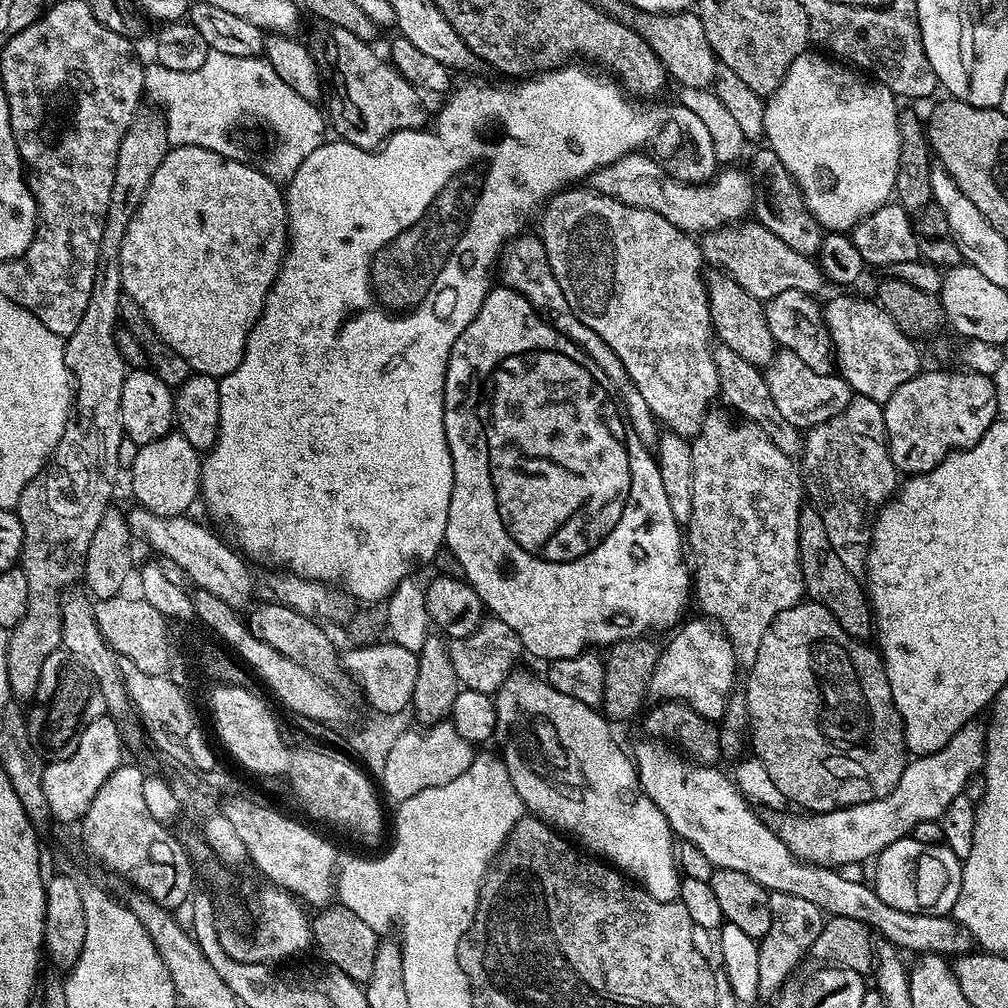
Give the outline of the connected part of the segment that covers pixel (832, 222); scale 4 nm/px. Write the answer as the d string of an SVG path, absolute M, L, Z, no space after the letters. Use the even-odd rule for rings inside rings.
M805 50L802 54L798 54L798 58L794 58L794 62L790 62L790 70L786 70L786 78L782 78L778 90L774 90L772 95L767 97L763 139L766 141L767 147L772 148L773 152L778 154L782 164L786 166L786 170L791 174L793 182L796 183L805 200L805 206L809 208L810 214L820 223L822 229L828 232L847 233L863 216L869 216L871 212L878 210L883 204L889 203L893 199L896 191L896 171L898 170L898 150L900 149L900 139L898 138L900 112L898 107L896 108L896 104L898 104L898 98L879 80L869 78L816 50Z

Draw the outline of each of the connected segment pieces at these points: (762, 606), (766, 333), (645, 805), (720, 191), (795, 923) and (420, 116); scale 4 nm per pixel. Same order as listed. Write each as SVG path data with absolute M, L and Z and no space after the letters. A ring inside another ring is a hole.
M709 414L704 417L700 425L700 432L691 441L692 457L694 458L694 510L690 514L686 525L686 548L690 553L691 563L694 565L694 600L700 603L700 608L705 617L711 618L724 629L729 642L736 655L736 663L740 666L750 666L758 658L758 646L762 646L762 634L774 622L782 610L790 610L790 606L801 603L805 599L806 589L802 578L802 566L800 565L800 551L798 550L798 518L800 509L805 507L806 493L801 469L793 457L782 454L778 446L770 440L766 430L750 420L741 419L740 424L727 420L724 416Z
M719 270L707 273L708 301L710 302L710 316L712 318L712 331L720 344L730 346L734 354L746 358L746 362L757 366L766 366L778 351L776 340L770 334L770 326L766 322L764 304L754 298L754 294L746 294L730 274Z
M513 671L512 675L506 678L504 685L494 693L494 699L497 710L496 731L498 739L500 738L501 742L504 743L504 749L502 749L504 765L510 774L510 782L514 782L514 790L518 790L518 798L522 798L525 809L531 815L535 816L537 820L544 821L545 824L555 828L557 832L571 838L577 845L585 844L585 846L580 846L587 849L593 857L607 862L617 870L622 870L625 877L631 878L645 892L649 892L654 898L658 898L658 902L679 900L682 873L676 862L677 845L675 843L672 844L672 840L674 841L673 830L666 822L662 810L658 810L658 806L654 806L651 798L640 788L640 780L636 777L636 769L633 761L626 752L620 749L620 744L616 741L615 734L612 733L613 725L610 723L608 717L604 715L603 711L578 702L578 698L570 698L570 694L562 694L558 690L554 690L554 686L550 686L547 679L540 677L539 680L538 677L531 676L528 672L520 671Z
M631 152L610 166L602 166L590 177L595 191L628 206L638 206L662 214L678 230L689 234L712 232L726 224L743 221L753 211L754 187L749 173L739 166L724 166L710 180L689 183L668 173L661 161L643 153Z
M773 892L770 895L770 930L758 942L758 992L761 997L775 996L780 987L793 979L800 959L807 957L814 946L814 938L822 930L826 916L812 902L795 894Z
M323 22L315 26L310 51L320 68L323 83L327 85L326 112L339 139L359 148L376 150L395 132L425 127L421 93L413 84L406 82L406 78L398 75L391 63L372 49L369 41L354 38L354 34L350 34L350 30L342 30L342 26Z

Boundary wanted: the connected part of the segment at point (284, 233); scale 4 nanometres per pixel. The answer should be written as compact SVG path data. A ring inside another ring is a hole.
M202 146L169 147L166 158L162 158L162 166L154 170L154 178L150 178L150 190L146 190L146 198L142 198L142 206L138 206L134 218L126 226L126 238L122 240L120 265L124 296L140 307L142 314L148 319L148 324L164 341L164 345L186 358L193 373L202 376L225 376L235 370L238 362L242 362L250 330L262 314L268 291L276 281L276 275L284 261L284 253L288 250L288 205L281 185L274 183L259 167L252 165L251 168L242 161L243 159L223 156Z

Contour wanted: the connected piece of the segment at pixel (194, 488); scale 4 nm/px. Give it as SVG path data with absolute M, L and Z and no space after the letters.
M168 433L162 439L141 445L133 457L130 484L139 507L160 517L174 517L185 515L194 500L199 499L202 456L190 446L184 435Z

